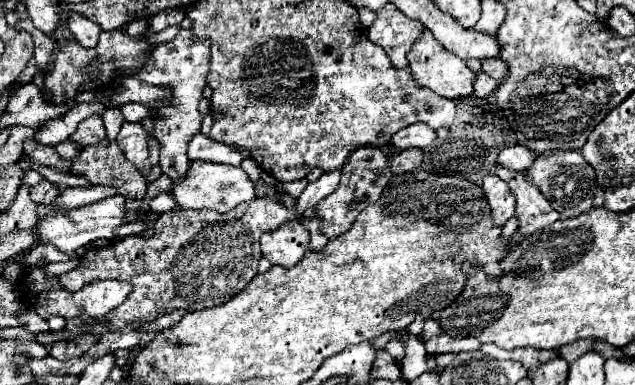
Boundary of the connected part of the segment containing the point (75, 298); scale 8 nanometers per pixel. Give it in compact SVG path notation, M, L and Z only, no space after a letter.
M26 267L20 275L18 291L22 295L22 301L32 305L42 319L48 319L50 315L62 315L64 319L70 319L76 315L80 315L80 317L104 317L110 309L124 303L124 299L132 291L132 287L130 287L130 283L124 283L124 281L122 283L120 281L94 281L78 293L70 293L70 291L64 291L60 287L60 281L56 277L48 279L44 273L44 267Z

